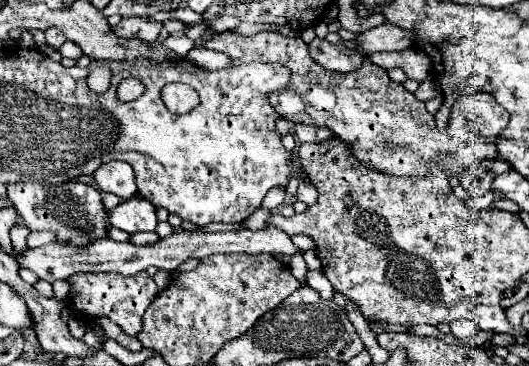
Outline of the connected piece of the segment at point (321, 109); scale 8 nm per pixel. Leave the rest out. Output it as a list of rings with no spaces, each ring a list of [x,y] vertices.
[[[223,32],[223,34],[213,34],[211,40],[207,42],[207,48],[227,54],[231,58],[233,66],[247,64],[247,62],[279,62],[279,64],[287,66],[293,74],[291,84],[283,92],[275,92],[269,96],[269,102],[273,104],[277,114],[293,124],[305,122],[305,124],[315,124],[315,126],[323,126],[323,124],[329,126],[337,138],[341,138],[343,142],[347,142],[353,148],[353,154],[359,156],[359,160],[365,166],[385,172],[385,174],[425,176],[427,170],[421,162],[435,160],[437,152],[451,154],[451,158],[441,160],[441,168],[445,170],[447,176],[457,174],[465,168],[473,168],[479,162],[483,162],[485,158],[497,158],[497,138],[509,122],[507,110],[503,110],[503,106],[499,106],[499,102],[495,102],[495,98],[491,98],[491,94],[469,94],[469,96],[461,96],[453,104],[449,130],[439,132],[433,122],[433,116],[425,110],[425,104],[421,100],[417,100],[415,94],[407,92],[403,88],[403,84],[393,82],[387,76],[385,68],[379,68],[365,58],[361,68],[355,72],[349,72],[349,74],[323,70],[323,66],[319,66],[309,56],[309,52],[303,50],[303,40],[299,36],[287,38],[279,32],[259,32],[255,36],[239,36],[233,32]]]

